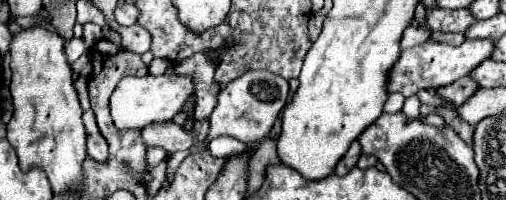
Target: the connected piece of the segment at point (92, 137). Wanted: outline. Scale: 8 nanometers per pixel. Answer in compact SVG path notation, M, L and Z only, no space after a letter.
M87 110L83 112L83 124L87 130L87 154L97 162L106 162L108 158L107 140L101 136L97 122L95 122L94 112Z

